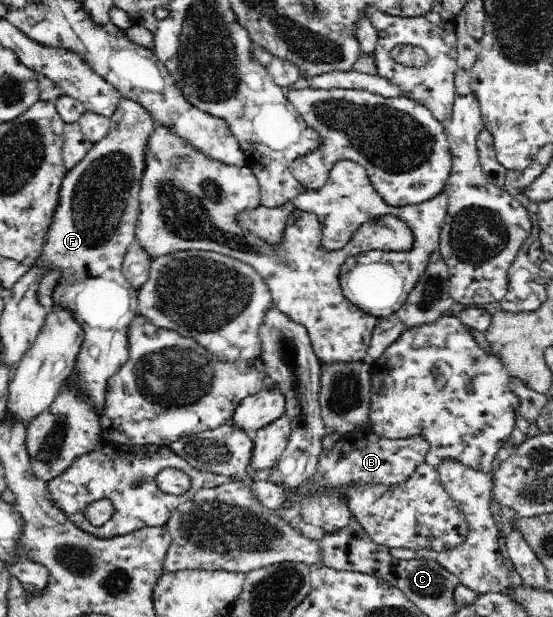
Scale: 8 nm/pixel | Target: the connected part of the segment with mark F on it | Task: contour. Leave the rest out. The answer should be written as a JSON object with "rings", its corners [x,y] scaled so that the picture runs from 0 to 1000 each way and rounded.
{"rings":[[[221,152],[199,194],[193,222],[170,232],[150,261],[118,285],[112,331],[99,344],[83,400],[67,423],[74,428],[89,421],[99,434],[121,438],[98,488],[121,489],[156,532],[156,556],[137,593],[148,596],[179,671],[193,614],[230,585],[230,530],[250,509],[244,468],[233,465],[219,438],[228,404],[246,392],[257,344],[257,290],[273,254],[273,227],[286,207],[262,170]]]}

